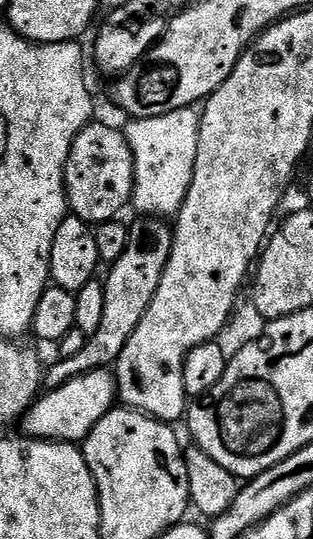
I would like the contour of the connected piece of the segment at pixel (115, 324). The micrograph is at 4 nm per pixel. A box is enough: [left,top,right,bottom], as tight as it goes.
[42,217,173,391]

